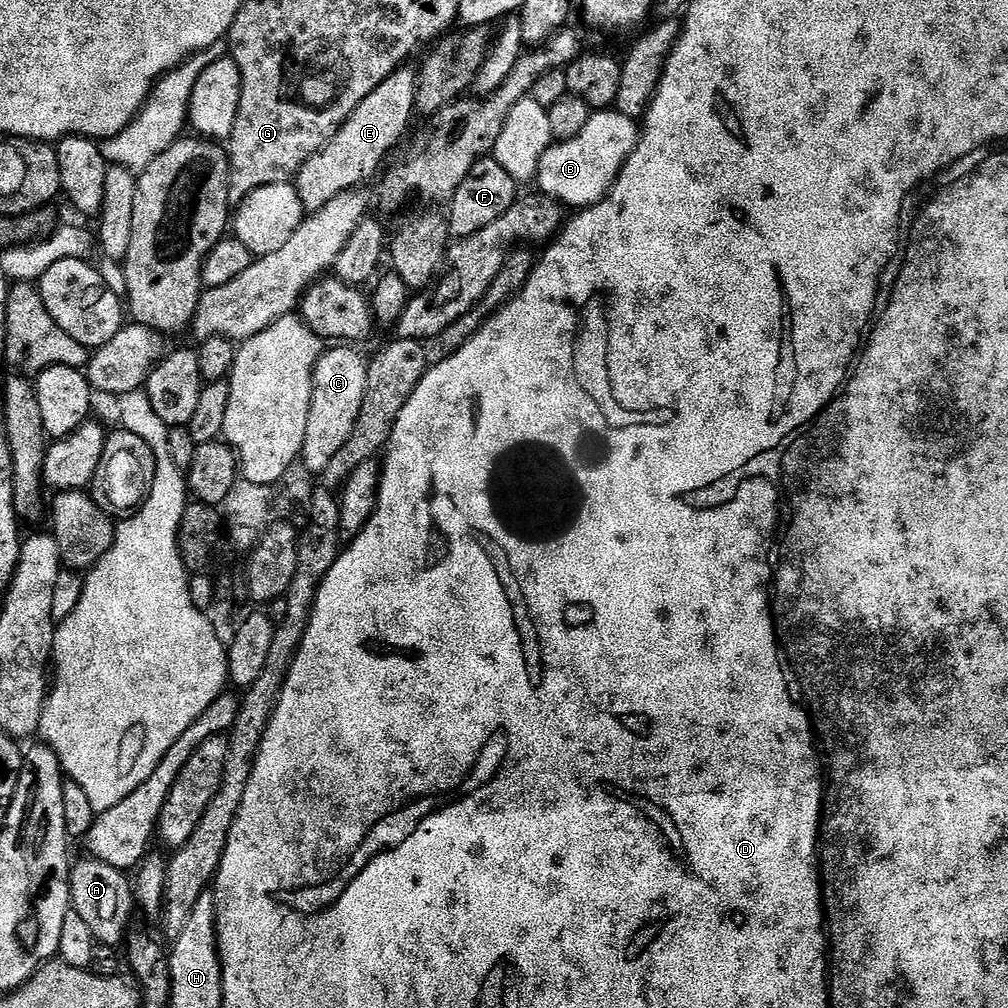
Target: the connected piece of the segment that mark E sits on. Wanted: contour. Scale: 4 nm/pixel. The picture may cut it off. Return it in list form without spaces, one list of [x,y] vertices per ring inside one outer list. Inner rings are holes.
[[[401,66],[389,79],[384,79],[358,104],[330,143],[303,164],[296,185],[307,213],[320,211],[327,202],[361,187],[360,184],[381,171],[382,160],[405,136],[416,114],[418,72],[415,67],[408,67],[412,66]]]

